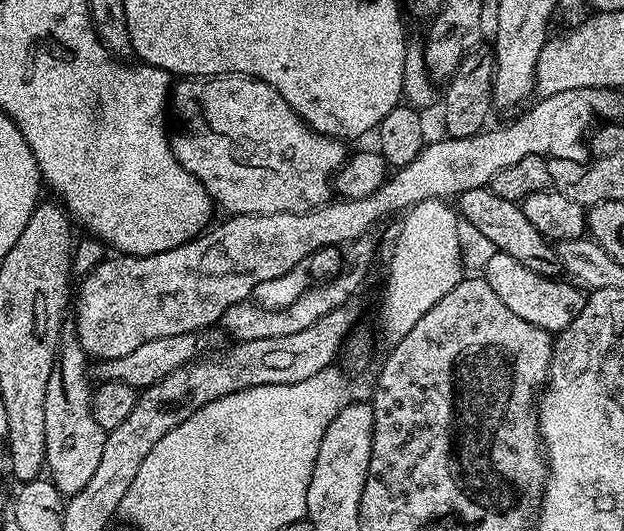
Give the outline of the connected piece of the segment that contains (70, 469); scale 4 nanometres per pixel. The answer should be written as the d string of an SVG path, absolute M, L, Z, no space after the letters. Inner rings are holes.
M68 330L61 332L54 370L50 382L46 382L46 472L52 485L65 498L78 494L78 490L90 482L102 458L106 435L92 412L94 384L88 363L90 357L75 335Z

